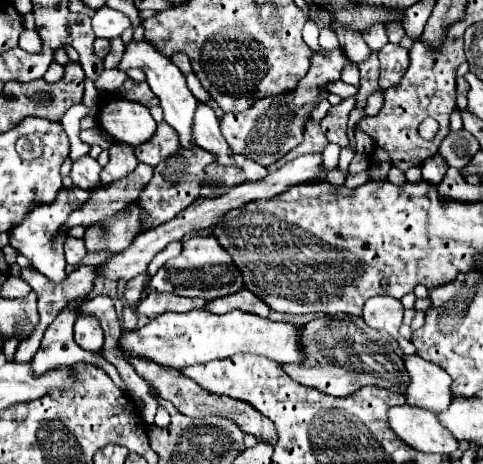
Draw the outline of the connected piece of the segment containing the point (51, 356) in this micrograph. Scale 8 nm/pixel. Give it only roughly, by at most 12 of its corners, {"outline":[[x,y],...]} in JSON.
{"outline":[[70,303],[46,329],[32,371],[92,363],[124,392],[117,369],[74,343],[78,307]]}

